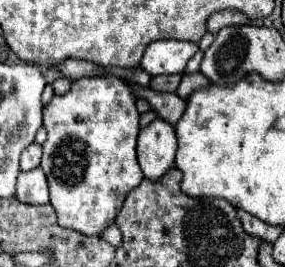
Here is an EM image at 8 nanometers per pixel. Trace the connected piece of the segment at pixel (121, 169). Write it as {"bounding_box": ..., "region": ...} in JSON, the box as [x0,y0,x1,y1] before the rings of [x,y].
{"bounding_box":[42,73,144,235],"region":[[[106,73],[104,77],[76,79],[68,93],[54,95],[44,107],[44,127],[48,133],[42,145],[42,171],[50,185],[50,203],[58,213],[58,223],[66,229],[74,229],[84,235],[102,235],[104,227],[114,221],[126,195],[144,179],[136,161],[136,137],[138,137],[138,109],[132,89],[126,81]]]}

